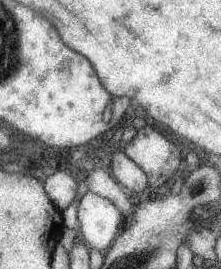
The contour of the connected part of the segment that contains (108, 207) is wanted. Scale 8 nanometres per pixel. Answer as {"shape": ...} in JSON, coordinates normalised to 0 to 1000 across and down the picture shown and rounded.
{"shape":[[[376,710],[353,788],[357,881],[403,918],[471,941],[538,877],[557,799],[525,758],[484,732]]]}

